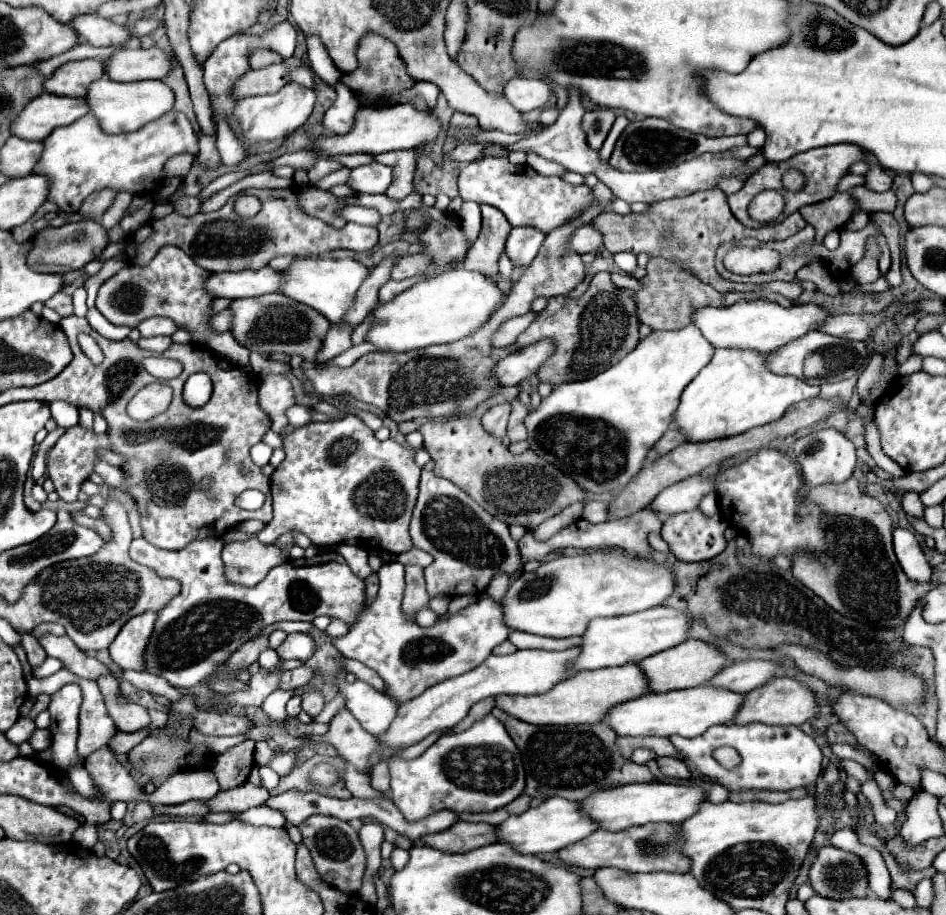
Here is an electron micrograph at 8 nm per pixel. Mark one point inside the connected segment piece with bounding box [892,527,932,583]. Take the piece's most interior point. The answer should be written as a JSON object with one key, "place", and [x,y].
{"place":[906,546]}

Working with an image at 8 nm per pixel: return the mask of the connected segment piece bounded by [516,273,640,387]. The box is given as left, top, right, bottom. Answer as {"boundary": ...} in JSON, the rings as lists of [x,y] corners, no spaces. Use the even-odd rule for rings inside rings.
{"boundary":[[[596,273],[588,285],[588,291],[580,299],[552,297],[538,319],[518,337],[518,347],[528,347],[540,339],[556,339],[556,353],[538,371],[540,381],[548,381],[552,387],[568,381],[590,379],[638,345],[638,317],[634,291],[618,289],[610,281],[610,273]]]}

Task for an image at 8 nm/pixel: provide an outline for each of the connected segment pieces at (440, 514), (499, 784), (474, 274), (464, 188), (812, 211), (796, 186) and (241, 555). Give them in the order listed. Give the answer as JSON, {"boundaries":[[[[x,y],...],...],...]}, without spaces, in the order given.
{"boundaries":[[[[422,471],[418,503],[414,507],[410,537],[414,547],[428,551],[434,561],[424,569],[428,595],[480,595],[496,573],[512,577],[522,569],[518,543],[512,539],[508,525],[494,519],[468,493],[448,479],[436,477],[432,471]]],[[[486,715],[470,729],[440,737],[416,759],[390,761],[390,795],[404,819],[420,821],[436,811],[494,811],[514,801],[524,791],[524,765],[518,747],[512,743],[504,725]]],[[[456,267],[430,281],[422,281],[394,301],[374,307],[374,327],[366,341],[378,345],[380,351],[412,351],[438,343],[452,343],[462,337],[474,335],[498,309],[504,291],[494,279],[480,275],[478,271],[466,271]]],[[[508,157],[483,158],[471,162],[458,177],[460,197],[464,201],[476,201],[476,203],[488,203],[496,209],[500,209],[512,227],[530,225],[540,229],[542,233],[548,233],[562,223],[566,223],[572,215],[580,215],[584,209],[592,205],[592,189],[586,185],[570,185],[564,183],[560,177],[546,177],[536,173],[528,165],[512,165]]],[[[860,185],[860,187],[850,187],[844,193],[836,193],[832,199],[826,199],[822,203],[802,207],[800,213],[806,219],[806,223],[814,225],[816,241],[824,241],[826,233],[830,233],[834,229],[842,231],[846,221],[856,211],[892,213],[894,207],[896,207],[896,195],[892,191],[876,193],[876,191],[868,189],[866,185]]],[[[788,169],[782,177],[784,188],[793,192],[799,191],[804,185],[804,175],[798,169]]],[[[256,535],[247,541],[226,543],[221,557],[228,581],[246,587],[256,586],[272,567],[286,561],[278,547],[260,543]]]]}

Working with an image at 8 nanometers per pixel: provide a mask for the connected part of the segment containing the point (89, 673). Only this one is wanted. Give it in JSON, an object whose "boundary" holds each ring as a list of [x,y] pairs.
{"boundary":[[[46,633],[38,639],[38,643],[44,647],[48,657],[60,659],[64,663],[64,667],[70,669],[78,677],[98,679],[102,675],[112,675],[112,671],[104,663],[100,663],[98,659],[88,657],[86,653],[82,653],[68,635],[56,637],[56,635]]]}

